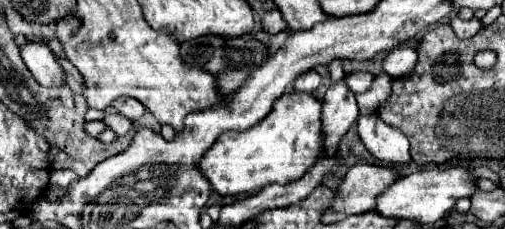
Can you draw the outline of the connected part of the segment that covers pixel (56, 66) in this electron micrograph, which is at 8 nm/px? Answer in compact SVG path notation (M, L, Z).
M29 43L21 47L21 55L33 77L43 87L65 87L63 67L49 47L41 43Z

